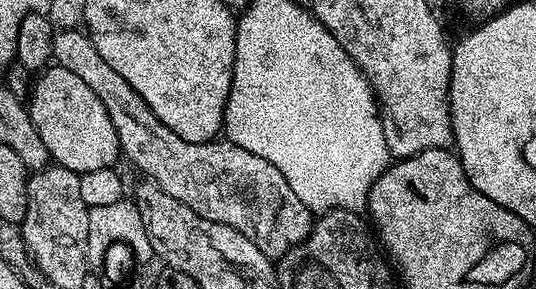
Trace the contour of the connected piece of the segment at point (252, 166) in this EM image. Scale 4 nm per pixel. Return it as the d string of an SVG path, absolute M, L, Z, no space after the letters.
M79 28L59 30L52 38L52 55L55 64L74 71L74 75L84 80L92 88L94 95L102 99L106 106L106 115L110 115L110 123L114 123L114 131L118 131L121 154L126 161L128 157L129 163L138 172L144 173L140 175L162 187L166 195L174 195L178 203L186 203L186 207L202 215L202 219L234 227L234 231L246 235L246 239L250 239L250 243L254 243L254 247L258 247L258 251L262 251L270 259L283 257L286 250L308 238L308 232L314 224L313 210L308 209L306 203L298 199L298 195L294 195L290 183L286 183L282 171L278 171L274 163L266 163L266 159L250 155L250 151L227 139L190 143L174 135L174 131L170 131L170 127L166 127L166 123L162 123L162 119L158 119L158 115L150 111L146 99L142 99L142 95L138 95L138 91L134 91L134 87L130 87L130 83L126 83L126 79L122 79L122 75L118 75L118 71L114 71L114 67L106 63L106 59L102 59L102 55L98 55L98 47L94 47L91 37Z

